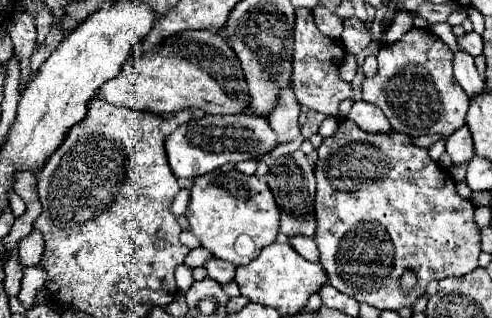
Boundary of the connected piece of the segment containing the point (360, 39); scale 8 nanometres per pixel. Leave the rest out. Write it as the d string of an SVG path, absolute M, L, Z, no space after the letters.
M345 18L345 20L343 20L341 40L343 40L345 48L347 48L351 54L359 54L361 48L365 48L365 46L371 42L371 36L369 36L369 32L365 30L365 26L363 26L361 20L357 20L357 18Z

